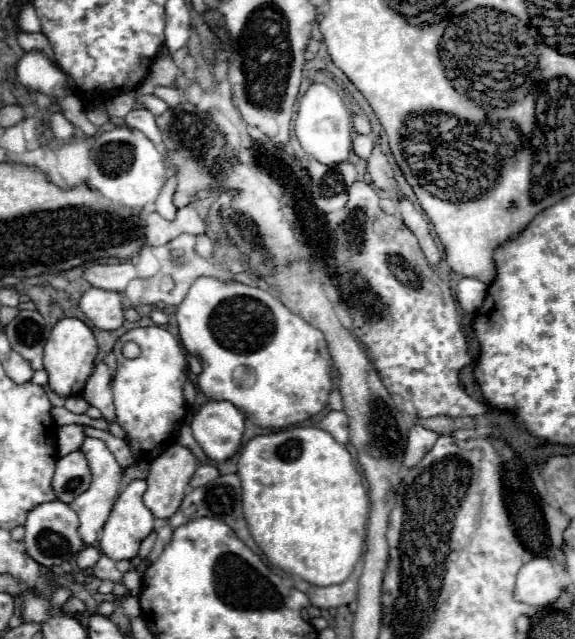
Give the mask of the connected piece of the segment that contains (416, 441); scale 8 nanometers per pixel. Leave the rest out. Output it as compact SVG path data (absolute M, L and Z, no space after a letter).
M415 424L411 430L409 430L409 440L407 440L407 448L405 448L405 460L403 464L405 466L415 466L437 442L439 434L421 426L421 424Z

